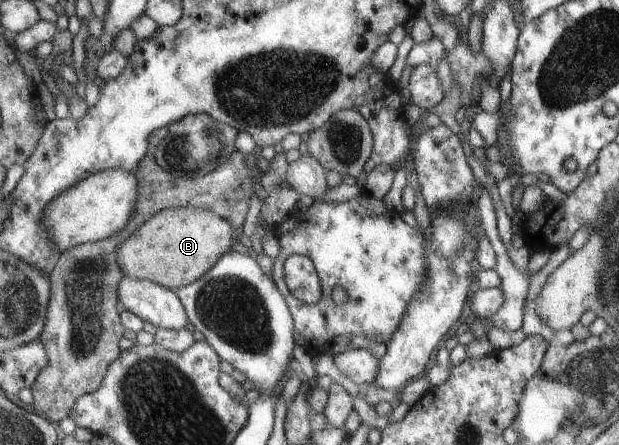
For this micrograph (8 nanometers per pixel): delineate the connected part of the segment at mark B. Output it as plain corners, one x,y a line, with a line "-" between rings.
170,207
153,214
125,242
119,244
117,262
127,278
147,280
169,289
179,290
208,274
209,270
212,270
213,266
219,262
219,258
231,251
236,240
237,236
233,226
215,212
198,207

